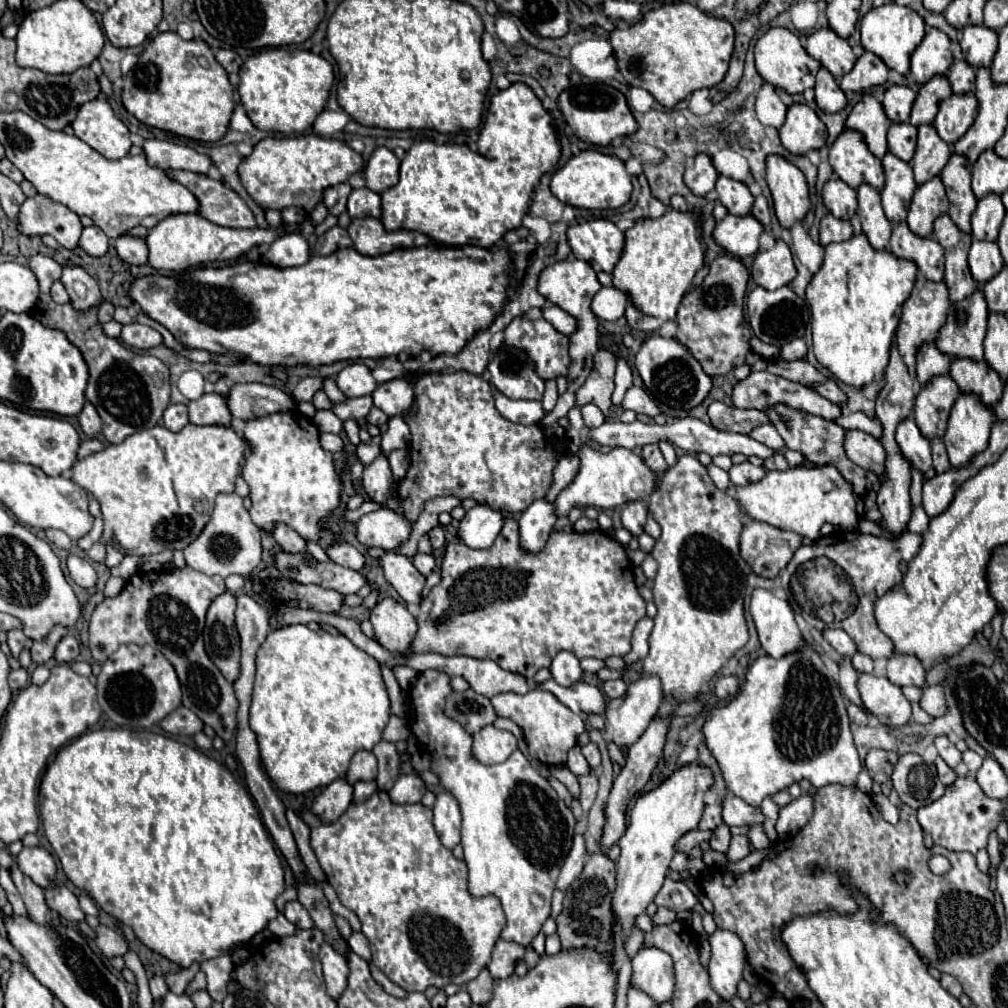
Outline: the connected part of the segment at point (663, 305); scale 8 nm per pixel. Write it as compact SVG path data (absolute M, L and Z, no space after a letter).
M668 209L658 219L640 219L626 231L620 261L612 271L612 283L630 299L626 321L632 329L654 333L662 323L676 319L676 307L684 293L692 287L696 271L704 265L704 251L696 235L692 213Z

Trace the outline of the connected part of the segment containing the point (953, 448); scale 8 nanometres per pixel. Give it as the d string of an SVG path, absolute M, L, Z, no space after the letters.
M960 393L952 407L944 435L944 445L954 469L970 465L970 457L986 449L992 423L994 415L990 415L990 411L980 403L976 395Z

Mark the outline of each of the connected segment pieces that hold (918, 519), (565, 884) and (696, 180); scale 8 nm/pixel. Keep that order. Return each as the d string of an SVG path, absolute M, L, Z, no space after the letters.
M914 506L907 530L916 534L923 534L927 531L930 518L925 513L922 506Z
M576 835L574 837L574 845L572 845L572 851L568 853L566 861L564 861L564 867L560 871L560 877L556 881L556 889L560 891L566 891L574 879L578 879L578 875L582 873L582 867L584 867L584 857L586 857L586 849L584 849L584 837L582 835Z
M704 153L698 155L692 163L692 167L688 167L684 173L684 181L686 181L688 189L700 197L704 197L708 191L714 189L716 179L718 179L718 171L714 169L710 157L706 157Z

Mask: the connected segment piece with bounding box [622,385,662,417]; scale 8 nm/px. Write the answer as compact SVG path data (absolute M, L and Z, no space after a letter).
M634 385L626 391L626 397L624 397L624 401L622 401L622 407L624 407L624 409L632 409L632 411L636 411L636 413L650 415L650 417L662 413L660 407L650 399L650 395L648 395L642 387L634 387Z

